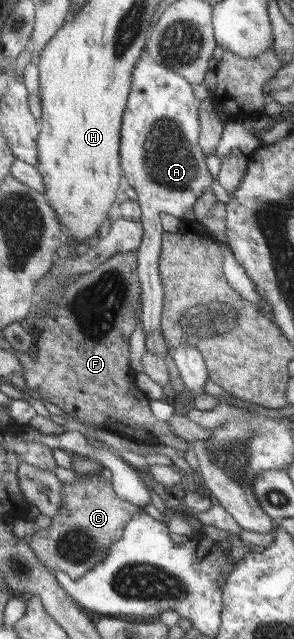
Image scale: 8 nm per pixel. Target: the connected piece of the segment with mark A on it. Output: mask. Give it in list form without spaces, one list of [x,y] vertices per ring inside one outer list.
[[[142,56],[132,72],[127,109],[122,117],[120,163],[130,180],[140,203],[140,223],[144,227],[142,244],[136,251],[139,259],[143,306],[140,321],[144,333],[158,334],[161,329],[164,287],[159,277],[159,256],[162,254],[163,225],[160,214],[182,216],[194,208],[196,199],[214,181],[206,167],[204,151],[200,151],[201,119],[198,119],[198,99],[192,85],[179,72]]]

